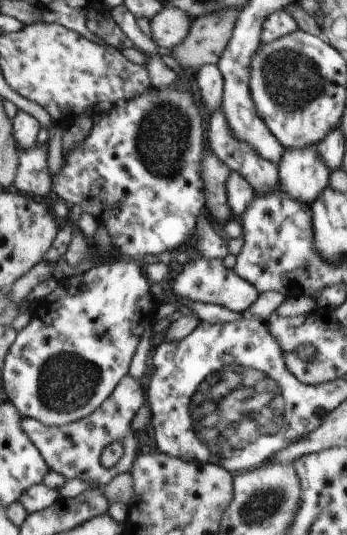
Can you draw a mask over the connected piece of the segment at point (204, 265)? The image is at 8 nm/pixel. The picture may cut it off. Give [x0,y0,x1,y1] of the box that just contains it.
[171,256,259,314]

